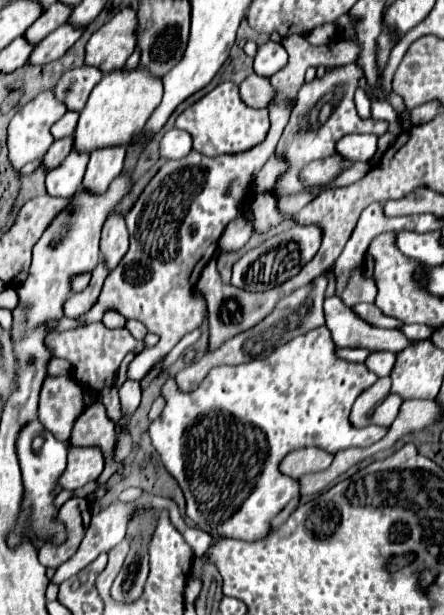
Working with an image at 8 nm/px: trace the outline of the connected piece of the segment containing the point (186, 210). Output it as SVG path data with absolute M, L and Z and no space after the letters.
M290 35L282 39L282 45L286 47L290 61L288 65L278 71L276 75L270 77L272 87L276 87L276 95L278 99L270 101L270 131L266 135L266 139L258 145L252 147L250 151L242 151L242 155L220 155L218 159L210 159L206 155L200 155L198 151L190 151L184 159L178 161L166 161L158 173L150 179L150 183L144 187L144 191L140 193L140 197L136 199L134 207L128 211L126 215L126 225L130 231L130 249L128 253L122 257L122 263L118 263L118 267L106 277L104 287L96 299L96 303L82 315L78 317L82 321L82 325L90 325L94 321L100 321L104 311L114 309L120 315L124 315L126 319L136 319L142 321L148 329L148 333L154 333L160 337L158 345L154 349L144 349L142 353L138 353L132 363L128 365L128 379L140 381L154 363L158 363L166 353L170 353L170 349L188 333L200 327L204 313L206 313L206 303L204 299L198 299L192 295L194 285L200 279L202 269L206 267L206 263L212 259L212 255L218 249L218 239L224 231L224 227L236 219L242 213L242 203L246 197L246 187L252 187L254 183L254 175L258 175L258 171L262 169L262 163L266 163L266 159L270 159L270 155L276 149L276 143L288 123L290 111L294 107L296 95L304 83L304 73L308 67L312 65L320 65L320 63L330 63L330 65L348 65L352 63L358 53L360 47L354 41L334 41L330 45L310 45L302 35Z

